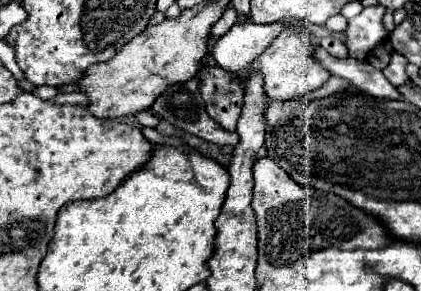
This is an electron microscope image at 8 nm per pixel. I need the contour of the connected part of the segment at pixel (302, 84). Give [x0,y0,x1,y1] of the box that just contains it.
[243,26,331,100]

